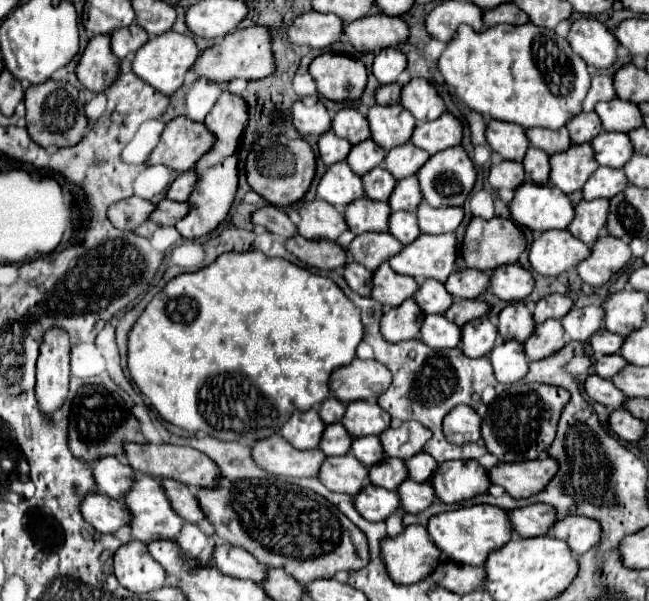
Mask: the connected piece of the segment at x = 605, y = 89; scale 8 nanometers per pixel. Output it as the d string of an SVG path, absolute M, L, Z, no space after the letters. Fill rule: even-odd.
M598 75L592 79L592 87L582 103L582 109L584 111L594 111L596 103L600 101L610 101L610 99L616 99L616 89L614 89L614 79L608 77L608 75Z

